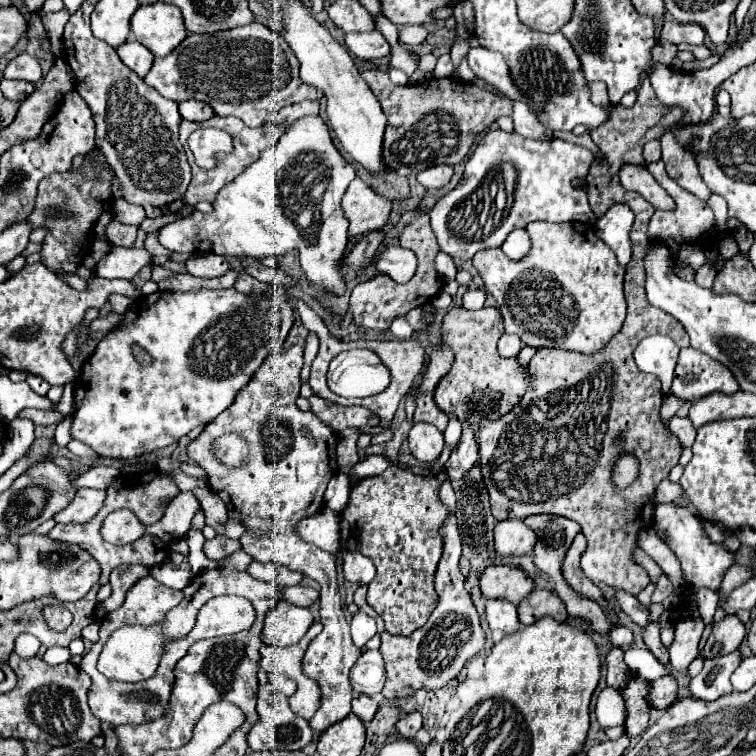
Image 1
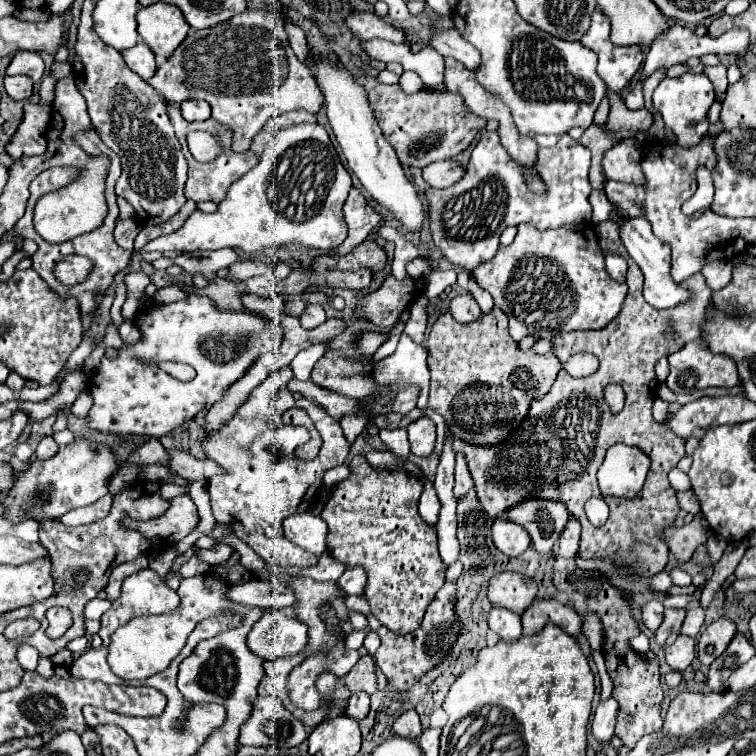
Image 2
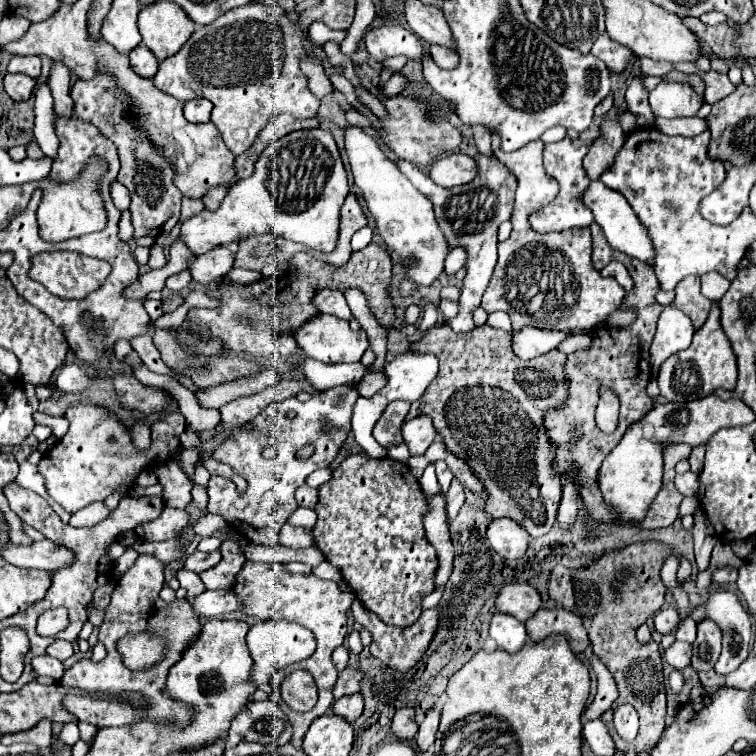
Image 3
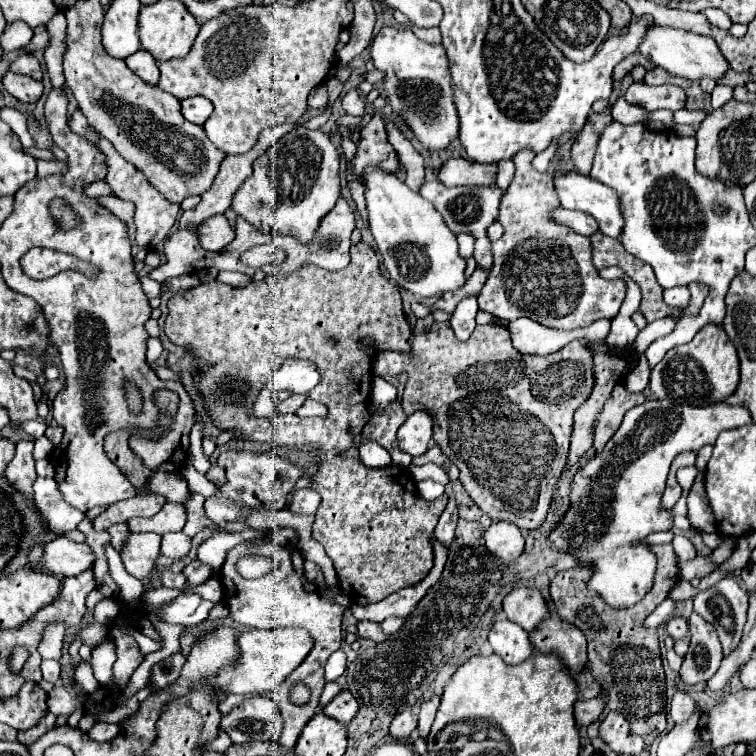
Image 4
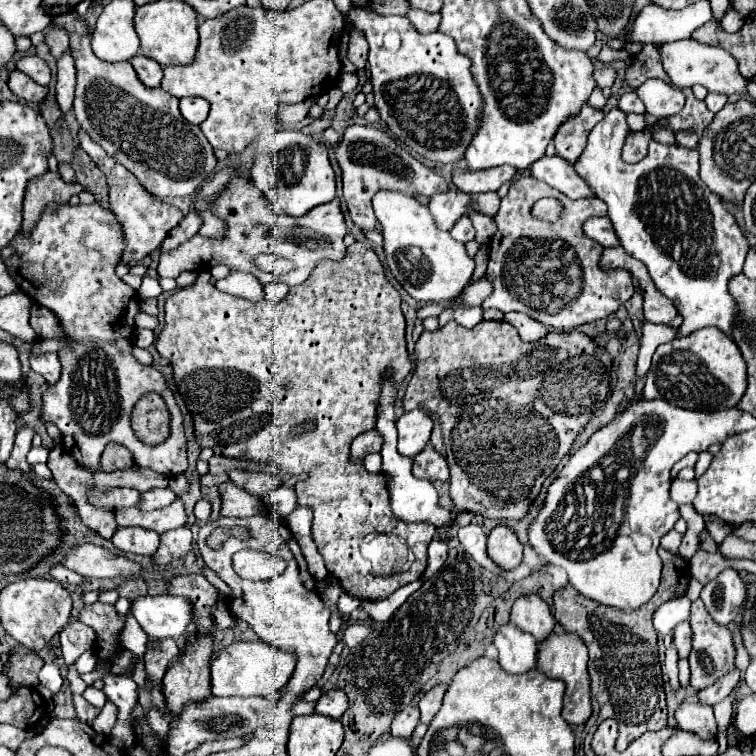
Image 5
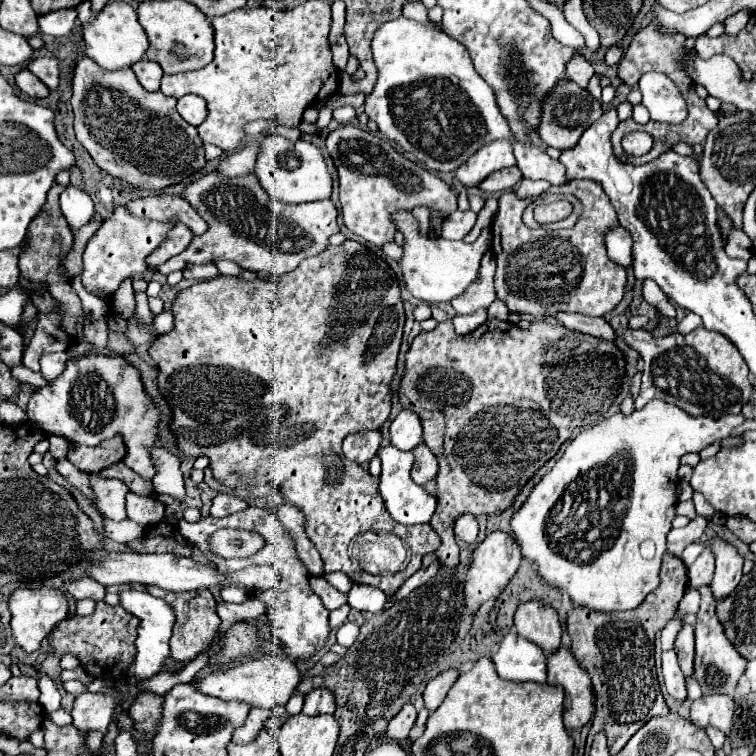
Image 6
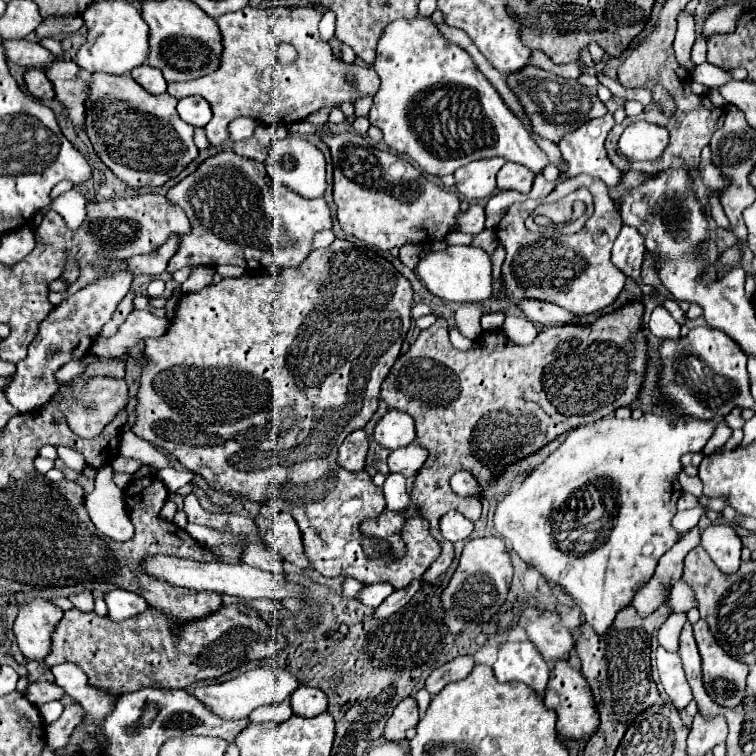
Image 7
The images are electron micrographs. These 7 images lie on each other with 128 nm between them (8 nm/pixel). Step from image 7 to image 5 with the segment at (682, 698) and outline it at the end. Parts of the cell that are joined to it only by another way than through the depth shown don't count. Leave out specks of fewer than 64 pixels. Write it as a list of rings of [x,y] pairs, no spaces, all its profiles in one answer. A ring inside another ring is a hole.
[[[670,646],[665,652],[664,670],[670,678],[670,686],[674,690],[678,690],[680,688],[680,682],[678,682],[678,654],[676,654],[674,646]]]

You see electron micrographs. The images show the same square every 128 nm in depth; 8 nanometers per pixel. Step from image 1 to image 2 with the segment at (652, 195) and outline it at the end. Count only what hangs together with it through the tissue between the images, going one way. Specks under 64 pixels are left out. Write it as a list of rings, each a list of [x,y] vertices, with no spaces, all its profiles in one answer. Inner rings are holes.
[[[634,138],[620,140],[602,154],[602,174],[606,176],[606,180],[644,184],[640,160],[640,144]]]

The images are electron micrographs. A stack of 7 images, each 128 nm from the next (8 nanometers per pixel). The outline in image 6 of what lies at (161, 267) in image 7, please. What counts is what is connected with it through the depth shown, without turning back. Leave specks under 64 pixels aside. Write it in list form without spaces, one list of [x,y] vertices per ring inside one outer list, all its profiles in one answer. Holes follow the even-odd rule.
[[[176,224],[172,228],[172,232],[168,232],[168,240],[164,240],[164,244],[160,244],[160,248],[156,248],[156,252],[152,252],[152,256],[148,256],[148,260],[146,260],[148,268],[158,268],[160,264],[170,260],[172,256],[186,250],[192,236],[194,234],[184,224]]]

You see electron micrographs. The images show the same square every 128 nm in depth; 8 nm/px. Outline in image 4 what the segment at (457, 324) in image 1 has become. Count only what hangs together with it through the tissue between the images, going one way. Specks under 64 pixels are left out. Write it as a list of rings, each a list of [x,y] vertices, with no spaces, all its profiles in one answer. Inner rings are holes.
[[[500,324],[476,326],[472,336],[462,342],[450,326],[440,326],[410,338],[414,358],[406,358],[394,351],[378,354],[373,372],[379,377],[386,374],[408,374],[402,394],[402,408],[406,414],[424,410],[434,420],[434,442],[460,470],[460,482],[474,504],[486,512],[494,522],[506,520],[520,530],[534,530],[546,518],[556,480],[560,478],[574,424],[574,412],[588,400],[594,384],[594,352],[580,340],[572,340],[558,352],[546,356],[520,354],[510,340],[510,332]]]

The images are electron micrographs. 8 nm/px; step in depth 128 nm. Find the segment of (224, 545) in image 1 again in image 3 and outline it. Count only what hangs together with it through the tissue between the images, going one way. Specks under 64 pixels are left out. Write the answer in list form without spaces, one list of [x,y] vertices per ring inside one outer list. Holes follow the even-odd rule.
[[[194,552],[190,556],[186,556],[184,560],[184,568],[186,570],[200,574],[201,572],[216,566],[220,562],[220,552],[210,552],[210,554],[204,554],[204,552]]]

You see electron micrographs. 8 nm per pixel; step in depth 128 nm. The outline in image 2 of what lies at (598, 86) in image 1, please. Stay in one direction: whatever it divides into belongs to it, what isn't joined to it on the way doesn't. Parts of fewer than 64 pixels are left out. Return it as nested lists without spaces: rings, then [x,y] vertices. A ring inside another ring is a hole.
[[[610,90],[606,96],[610,98],[610,116],[608,116],[606,124],[590,126],[580,138],[580,144],[592,152],[590,184],[594,188],[604,188],[604,182],[606,182],[606,178],[600,172],[602,152],[606,152],[614,142],[618,142],[622,138],[632,138],[640,132],[646,134],[654,124],[654,116],[646,108],[632,112],[624,106],[622,98],[616,92]]]

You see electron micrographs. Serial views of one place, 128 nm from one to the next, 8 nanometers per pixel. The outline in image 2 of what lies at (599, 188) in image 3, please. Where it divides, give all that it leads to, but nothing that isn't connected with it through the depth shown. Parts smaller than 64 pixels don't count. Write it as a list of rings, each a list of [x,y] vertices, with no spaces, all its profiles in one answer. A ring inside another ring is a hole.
[[[592,190],[590,194],[590,204],[592,204],[592,222],[600,224],[604,220],[612,218],[614,212],[614,204],[608,200],[608,196],[604,196],[604,190]],[[618,218],[618,226],[620,226],[620,240],[628,252],[628,256],[640,266],[640,270],[644,272],[644,298],[650,306],[654,308],[672,308],[680,302],[684,302],[688,298],[688,292],[678,286],[676,282],[672,282],[670,278],[670,246],[660,242],[648,220],[646,218]]]

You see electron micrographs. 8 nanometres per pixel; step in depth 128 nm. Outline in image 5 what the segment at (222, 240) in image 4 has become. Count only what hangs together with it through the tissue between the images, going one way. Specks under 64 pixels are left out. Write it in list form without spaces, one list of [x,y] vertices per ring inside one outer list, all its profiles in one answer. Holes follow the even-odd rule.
[[[202,210],[198,212],[198,216],[202,218],[202,236],[214,236],[214,238],[220,238],[226,230],[224,222],[220,218],[216,218],[210,210]]]

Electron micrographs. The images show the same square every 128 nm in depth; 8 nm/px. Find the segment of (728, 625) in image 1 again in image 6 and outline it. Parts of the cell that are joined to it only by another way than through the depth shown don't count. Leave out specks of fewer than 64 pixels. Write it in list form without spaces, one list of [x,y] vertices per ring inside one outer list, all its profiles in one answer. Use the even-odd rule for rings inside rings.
[[[702,586],[698,590],[702,594],[702,604],[700,604],[696,624],[694,624],[696,680],[704,694],[726,694],[726,696],[734,698],[738,680],[746,670],[746,660],[736,652],[736,648],[732,644],[728,644],[728,638],[724,636],[724,628],[714,614],[714,596],[712,596],[710,588]]]

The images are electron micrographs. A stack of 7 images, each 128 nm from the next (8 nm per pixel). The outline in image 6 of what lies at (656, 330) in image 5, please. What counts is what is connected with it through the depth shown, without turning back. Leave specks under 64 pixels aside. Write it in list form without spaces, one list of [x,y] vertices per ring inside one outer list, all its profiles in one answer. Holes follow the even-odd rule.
[[[688,314],[680,320],[680,324],[678,324],[678,332],[680,334],[688,334],[690,330],[696,330],[698,326],[702,326],[700,324],[700,316],[696,316],[696,314]]]

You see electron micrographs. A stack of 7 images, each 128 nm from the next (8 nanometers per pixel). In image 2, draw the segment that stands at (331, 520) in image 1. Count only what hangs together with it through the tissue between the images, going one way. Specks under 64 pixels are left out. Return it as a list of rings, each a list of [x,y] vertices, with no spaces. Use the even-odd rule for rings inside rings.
[[[296,512],[284,520],[286,538],[312,554],[322,554],[326,550],[326,524],[320,516],[312,512]]]

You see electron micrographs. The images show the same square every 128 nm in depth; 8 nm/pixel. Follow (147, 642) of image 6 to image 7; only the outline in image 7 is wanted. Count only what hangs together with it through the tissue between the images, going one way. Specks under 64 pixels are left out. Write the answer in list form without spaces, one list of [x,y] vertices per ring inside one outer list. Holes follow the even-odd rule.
[[[112,590],[104,596],[106,606],[108,606],[108,618],[112,622],[124,622],[126,618],[132,618],[148,608],[148,604],[134,592],[128,590]]]

